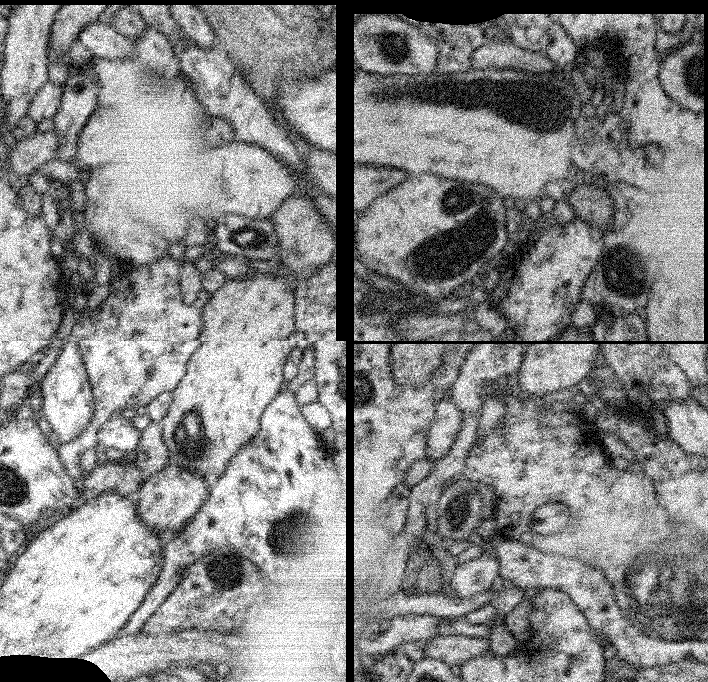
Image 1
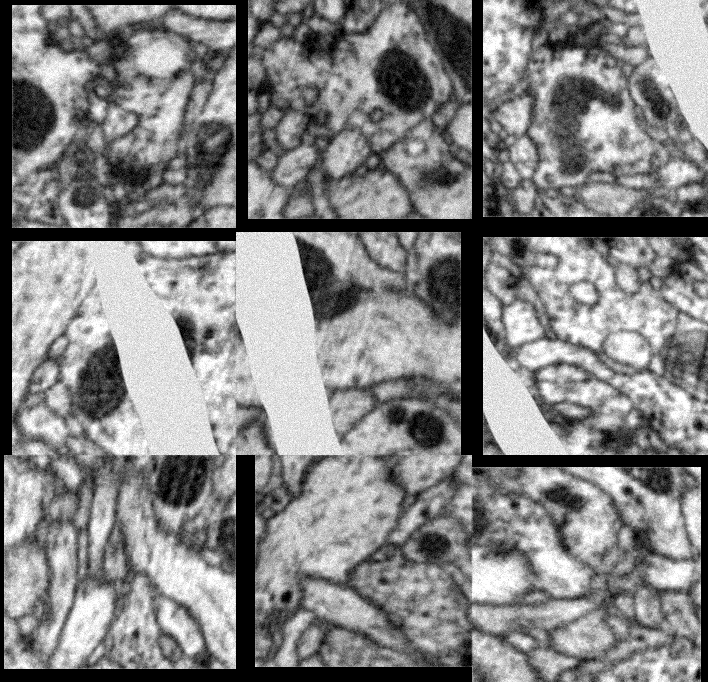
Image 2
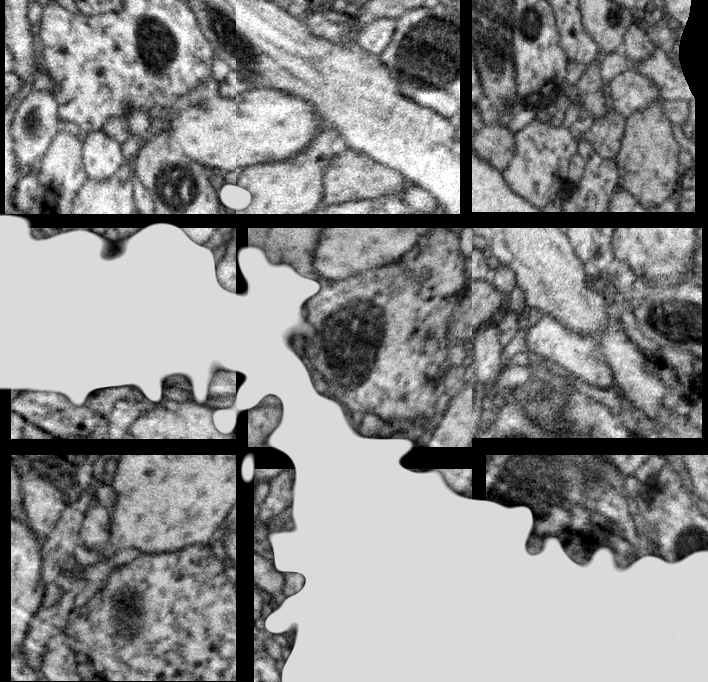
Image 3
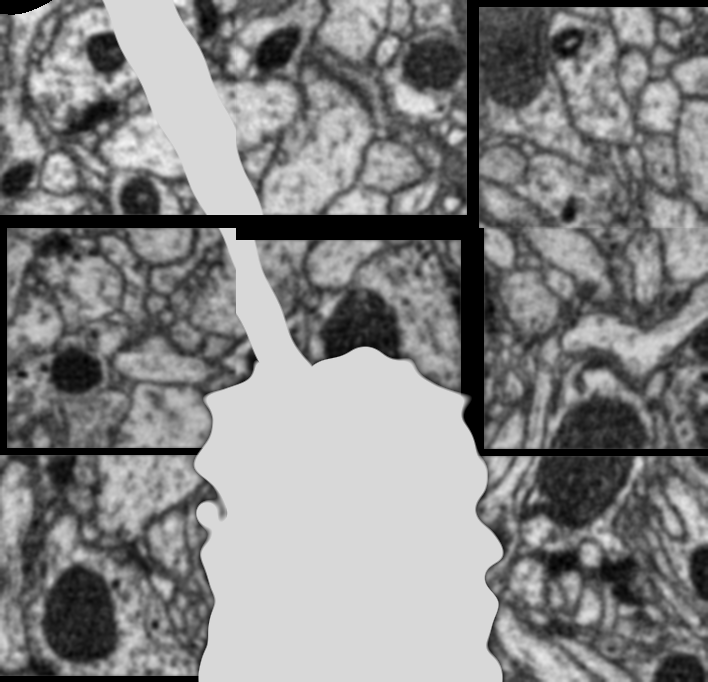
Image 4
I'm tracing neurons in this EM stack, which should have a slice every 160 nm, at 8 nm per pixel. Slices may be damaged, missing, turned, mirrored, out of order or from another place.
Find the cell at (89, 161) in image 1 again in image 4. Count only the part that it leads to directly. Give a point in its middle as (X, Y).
(62, 178)

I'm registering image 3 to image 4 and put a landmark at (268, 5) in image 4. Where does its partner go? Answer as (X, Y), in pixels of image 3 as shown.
(246, 31)

